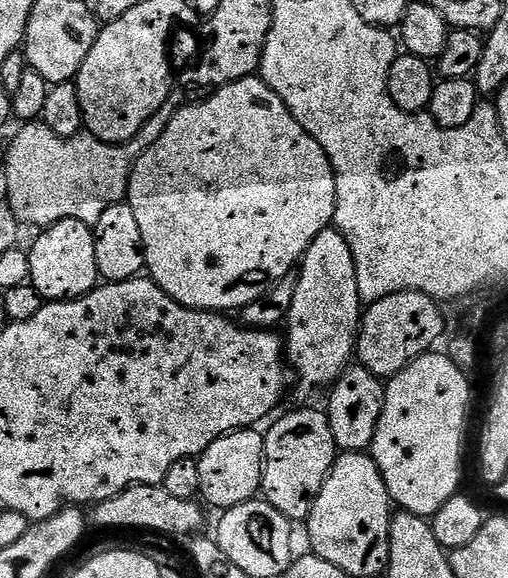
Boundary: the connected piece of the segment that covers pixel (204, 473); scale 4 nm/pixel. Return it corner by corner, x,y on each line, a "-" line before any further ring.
258,428
236,429
218,437
204,453
199,454
199,470
201,471
201,487
199,497
208,506
226,511
246,501
256,500
263,488
263,438

